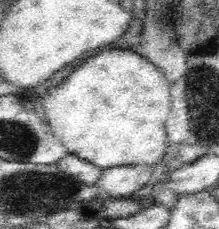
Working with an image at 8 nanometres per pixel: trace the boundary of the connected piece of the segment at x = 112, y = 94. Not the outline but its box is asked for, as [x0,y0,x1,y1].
[38,49,172,170]

